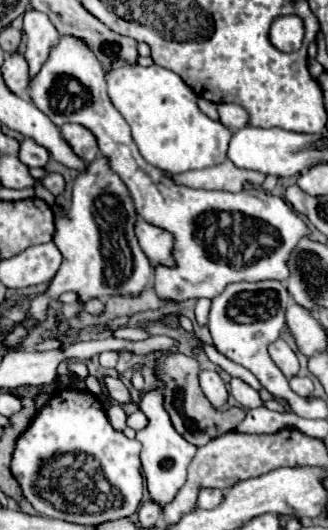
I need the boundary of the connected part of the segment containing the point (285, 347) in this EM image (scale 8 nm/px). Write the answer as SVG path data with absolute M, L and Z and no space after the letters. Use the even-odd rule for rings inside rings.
M277 340L275 344L271 344L271 358L273 362L279 366L279 370L287 376L293 378L299 374L299 360L297 354L293 352L293 348L285 342L285 340Z

